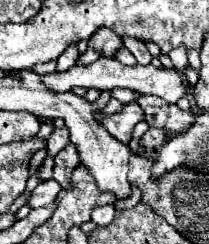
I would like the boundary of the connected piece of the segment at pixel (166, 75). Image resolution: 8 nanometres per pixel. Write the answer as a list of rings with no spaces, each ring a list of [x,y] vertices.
[[[102,57],[90,65],[74,65],[64,73],[50,73],[50,75],[42,75],[42,81],[48,89],[52,91],[70,91],[72,87],[84,87],[84,89],[100,89],[100,91],[110,91],[114,87],[124,87],[124,89],[132,89],[138,93],[150,93],[150,95],[158,95],[168,103],[176,103],[178,99],[186,97],[188,93],[188,85],[182,73],[178,73],[176,69],[164,69],[164,67],[154,67],[150,65],[132,65],[126,67],[120,61],[114,61],[112,57]]]

